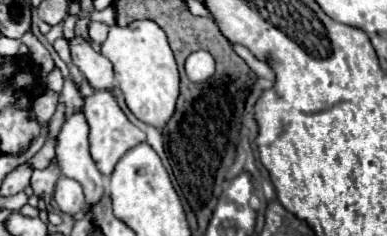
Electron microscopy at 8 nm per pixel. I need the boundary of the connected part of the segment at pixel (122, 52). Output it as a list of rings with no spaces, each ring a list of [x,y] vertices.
[[[135,20],[125,28],[111,26],[101,54],[113,64],[117,84],[125,96],[129,110],[145,124],[151,124],[155,128],[165,126],[176,108],[180,78],[176,60],[161,26],[157,26],[153,20]]]

